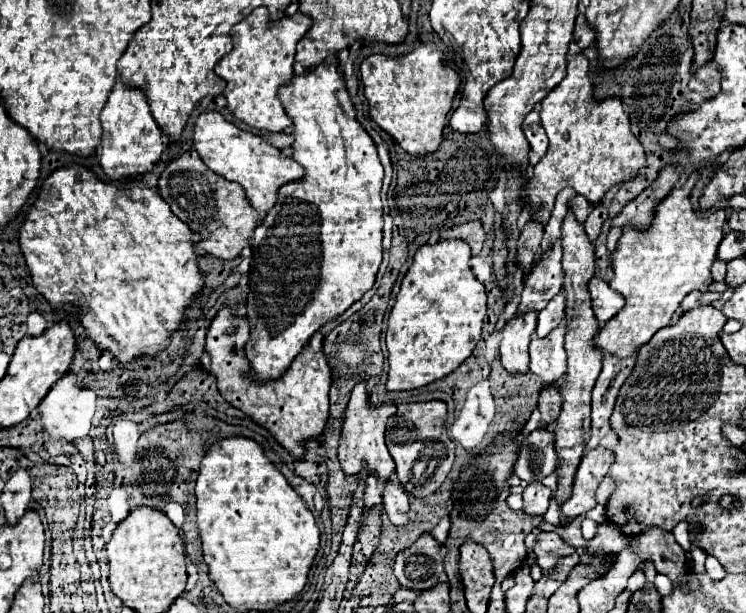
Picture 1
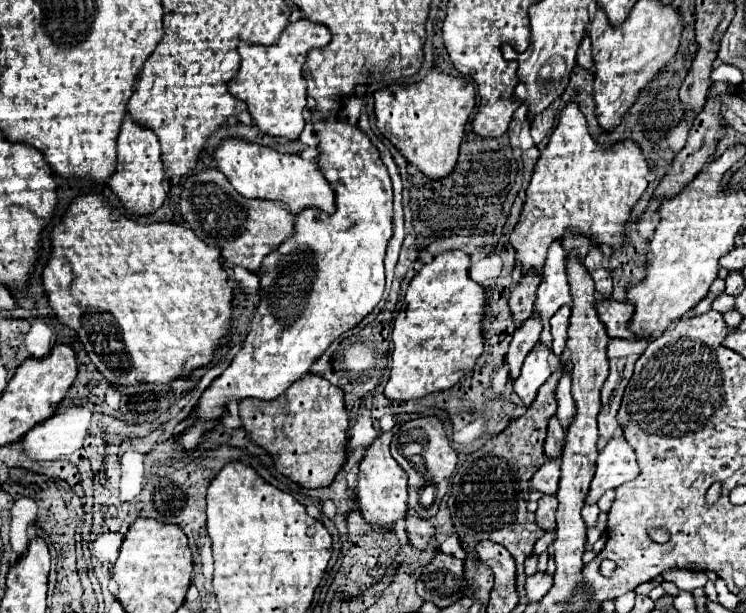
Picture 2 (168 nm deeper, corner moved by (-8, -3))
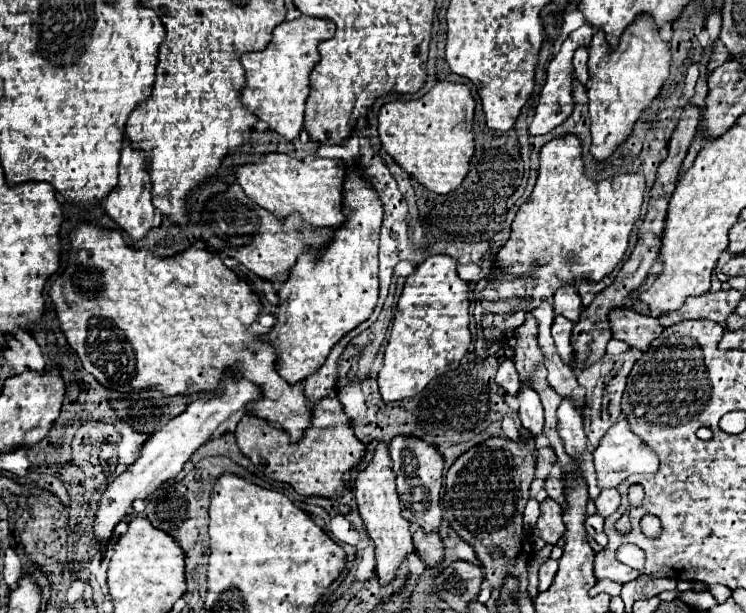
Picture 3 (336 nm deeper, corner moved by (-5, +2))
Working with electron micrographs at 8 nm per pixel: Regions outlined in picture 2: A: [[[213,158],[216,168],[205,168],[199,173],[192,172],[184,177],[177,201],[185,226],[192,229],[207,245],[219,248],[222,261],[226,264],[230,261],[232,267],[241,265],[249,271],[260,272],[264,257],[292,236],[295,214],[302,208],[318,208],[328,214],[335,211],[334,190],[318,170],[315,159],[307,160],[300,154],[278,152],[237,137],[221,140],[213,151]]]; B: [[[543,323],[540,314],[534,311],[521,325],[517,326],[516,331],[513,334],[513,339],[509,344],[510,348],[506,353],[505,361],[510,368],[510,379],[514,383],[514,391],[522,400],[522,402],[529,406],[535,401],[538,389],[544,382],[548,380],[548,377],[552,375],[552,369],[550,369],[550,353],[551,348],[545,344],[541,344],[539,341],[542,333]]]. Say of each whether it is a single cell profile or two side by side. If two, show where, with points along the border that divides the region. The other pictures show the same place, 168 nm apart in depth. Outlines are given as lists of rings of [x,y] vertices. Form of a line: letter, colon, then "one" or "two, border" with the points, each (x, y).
A: two, border (216, 168), (244, 196), (280, 201), (294, 214)
B: two, border (538, 340), (524, 357), (519, 375), (513, 380)

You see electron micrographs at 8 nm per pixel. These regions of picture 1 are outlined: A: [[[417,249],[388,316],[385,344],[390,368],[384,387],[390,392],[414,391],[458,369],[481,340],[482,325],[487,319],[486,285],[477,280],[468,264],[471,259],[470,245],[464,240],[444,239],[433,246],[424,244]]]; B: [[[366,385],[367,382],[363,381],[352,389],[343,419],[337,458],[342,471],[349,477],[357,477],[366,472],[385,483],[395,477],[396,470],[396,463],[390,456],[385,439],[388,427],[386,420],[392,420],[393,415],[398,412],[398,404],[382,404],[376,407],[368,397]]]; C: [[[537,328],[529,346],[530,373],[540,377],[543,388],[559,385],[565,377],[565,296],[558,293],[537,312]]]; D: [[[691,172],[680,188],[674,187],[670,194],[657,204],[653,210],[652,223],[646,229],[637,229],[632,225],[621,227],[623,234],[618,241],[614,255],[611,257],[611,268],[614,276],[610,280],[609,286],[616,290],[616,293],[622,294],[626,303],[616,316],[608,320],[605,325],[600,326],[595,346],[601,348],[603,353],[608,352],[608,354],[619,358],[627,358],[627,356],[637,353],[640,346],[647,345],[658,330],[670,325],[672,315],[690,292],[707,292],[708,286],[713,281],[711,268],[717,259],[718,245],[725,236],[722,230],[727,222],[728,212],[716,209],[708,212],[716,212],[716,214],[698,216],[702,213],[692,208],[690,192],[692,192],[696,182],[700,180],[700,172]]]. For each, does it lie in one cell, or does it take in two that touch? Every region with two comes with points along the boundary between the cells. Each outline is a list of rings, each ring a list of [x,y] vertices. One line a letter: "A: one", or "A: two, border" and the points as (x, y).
A: one
B: one
C: two, border (564, 321), (545, 337), (535, 336)
D: one

